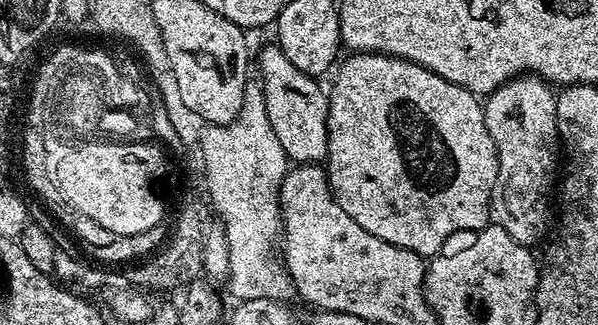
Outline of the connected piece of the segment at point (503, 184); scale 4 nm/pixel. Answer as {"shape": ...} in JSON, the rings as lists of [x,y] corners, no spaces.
{"shape":[[[521,74],[488,94],[483,111],[497,153],[494,216],[516,242],[536,246],[553,225],[551,195],[555,193],[561,161],[556,94],[542,78]]]}

